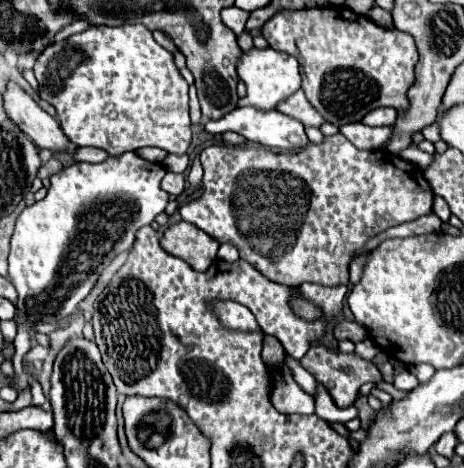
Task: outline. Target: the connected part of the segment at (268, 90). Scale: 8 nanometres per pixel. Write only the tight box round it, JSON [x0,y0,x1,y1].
[238,48,300,110]

